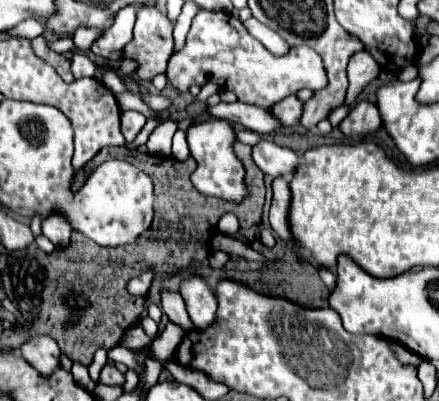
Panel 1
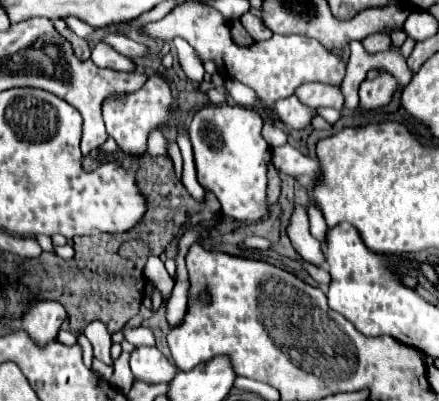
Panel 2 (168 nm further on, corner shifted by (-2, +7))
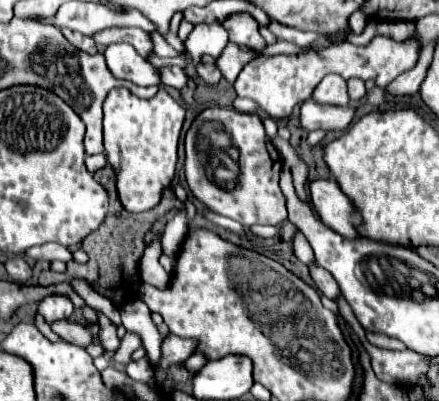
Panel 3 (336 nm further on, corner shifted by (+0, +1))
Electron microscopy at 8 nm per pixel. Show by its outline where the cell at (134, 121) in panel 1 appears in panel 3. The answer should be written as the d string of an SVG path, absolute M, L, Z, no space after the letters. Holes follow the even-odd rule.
M114 88L108 94L104 102L104 154L116 172L118 198L128 212L156 208L164 188L174 180L184 114L184 106L166 88L160 88L150 100L142 100L126 88Z

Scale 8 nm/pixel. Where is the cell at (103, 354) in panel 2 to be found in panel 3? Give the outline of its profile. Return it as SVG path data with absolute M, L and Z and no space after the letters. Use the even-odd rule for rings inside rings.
M56 320L50 324L52 332L58 334L62 340L68 340L68 342L74 342L78 346L88 346L92 342L92 334L88 328L84 328L82 324L76 324L76 322L70 322L70 320Z

